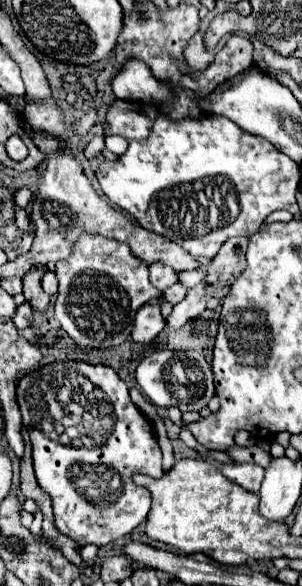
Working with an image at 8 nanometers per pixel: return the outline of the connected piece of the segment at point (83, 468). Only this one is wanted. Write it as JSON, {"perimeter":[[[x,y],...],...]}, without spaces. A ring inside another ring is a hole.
{"perimeter":[[[84,361],[42,365],[36,373],[28,373],[28,377],[20,379],[20,385],[16,387],[16,401],[22,413],[22,423],[28,423],[28,427],[32,427],[30,441],[32,441],[32,463],[34,463],[36,481],[40,489],[48,493],[52,499],[54,525],[62,535],[74,539],[80,547],[88,543],[102,547],[126,537],[134,527],[138,527],[146,519],[150,509],[150,495],[148,489],[140,489],[138,485],[134,485],[132,473],[148,473],[154,477],[162,477],[164,475],[162,451],[152,431],[152,423],[130,401],[128,385],[118,377],[118,373],[112,367],[102,363],[90,365]],[[30,391],[46,391],[54,395],[54,399],[60,403],[64,411],[64,419],[72,419],[72,425],[76,425],[74,439],[78,441],[72,441],[72,445],[62,445],[60,441],[48,439],[40,429],[30,425],[30,405],[24,399],[30,395]]]}

